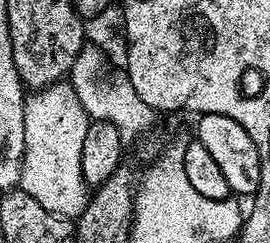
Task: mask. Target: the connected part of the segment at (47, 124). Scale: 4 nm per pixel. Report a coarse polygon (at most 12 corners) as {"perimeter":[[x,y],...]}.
{"perimeter":[[25,103],[19,185],[41,207],[78,219],[89,186],[79,137],[57,105]]}

